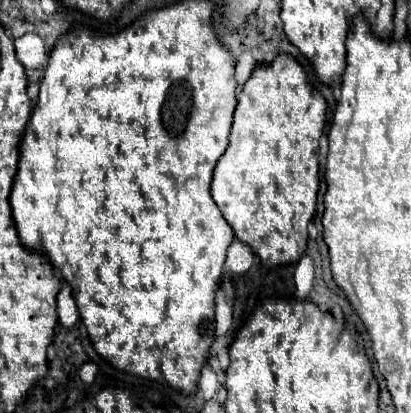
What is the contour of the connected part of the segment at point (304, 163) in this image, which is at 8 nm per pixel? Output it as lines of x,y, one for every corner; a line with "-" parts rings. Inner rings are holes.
276,56
268,68
256,68
238,96
238,106
230,130
230,144
214,168
212,198
228,224
234,228
236,238
248,244
268,268
296,264
306,252
308,224
316,214
320,186
316,152
320,150
324,124
326,102
322,94
310,86
304,68
292,60
292,56

